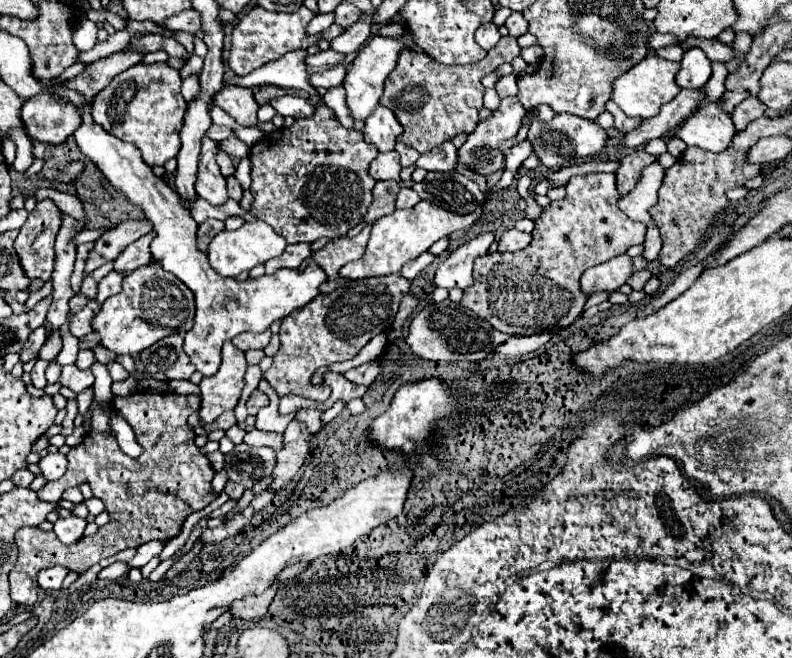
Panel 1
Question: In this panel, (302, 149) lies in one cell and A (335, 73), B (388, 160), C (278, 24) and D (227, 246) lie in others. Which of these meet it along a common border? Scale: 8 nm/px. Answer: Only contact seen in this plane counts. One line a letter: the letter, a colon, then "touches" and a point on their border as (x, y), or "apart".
A: apart
B: touches (369, 166)
C: apart
D: touches (273, 229)

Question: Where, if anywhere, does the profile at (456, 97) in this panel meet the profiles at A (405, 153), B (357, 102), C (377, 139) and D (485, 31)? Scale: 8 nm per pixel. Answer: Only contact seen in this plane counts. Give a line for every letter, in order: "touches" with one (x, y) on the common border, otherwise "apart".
A: touches (410, 146)
B: touches (390, 73)
C: touches (395, 118)
D: touches (495, 44)

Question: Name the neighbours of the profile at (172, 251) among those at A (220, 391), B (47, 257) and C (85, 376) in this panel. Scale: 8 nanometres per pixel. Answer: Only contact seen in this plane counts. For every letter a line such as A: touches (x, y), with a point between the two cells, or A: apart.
A: touches (220, 359)
B: apart
C: apart

